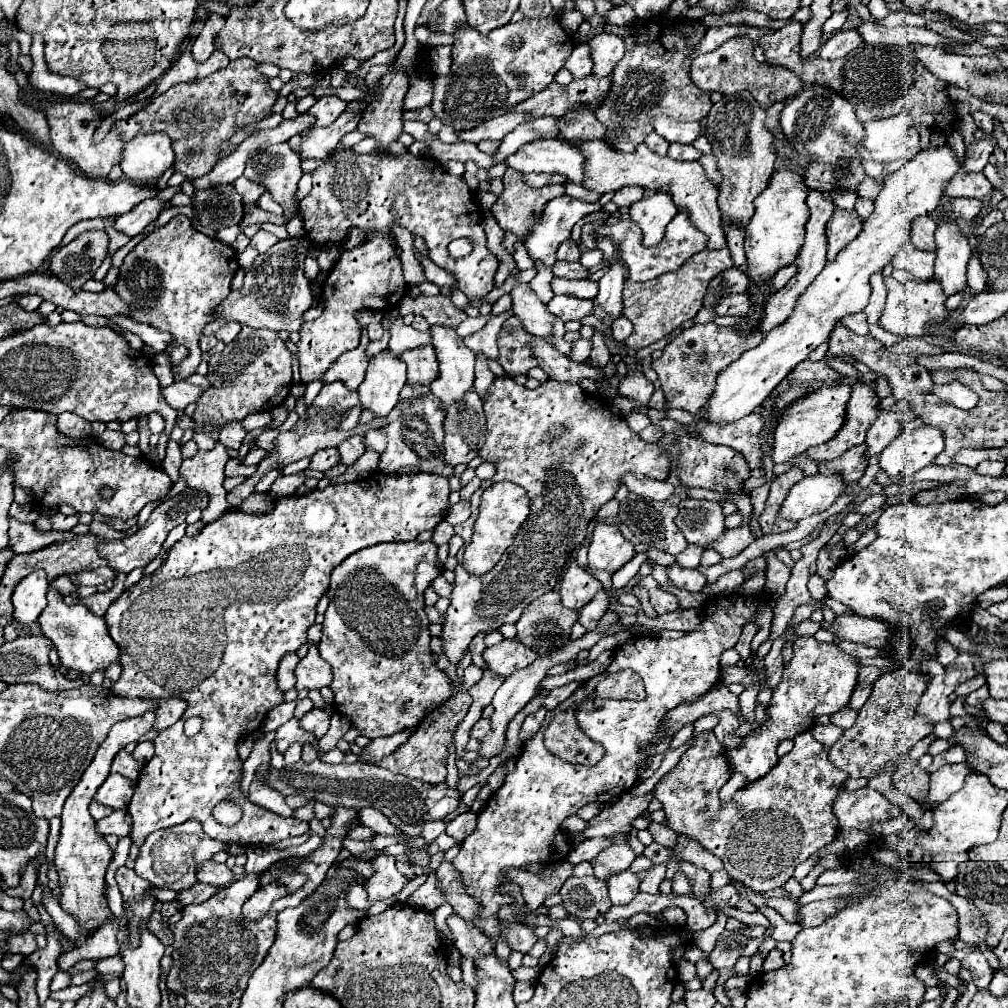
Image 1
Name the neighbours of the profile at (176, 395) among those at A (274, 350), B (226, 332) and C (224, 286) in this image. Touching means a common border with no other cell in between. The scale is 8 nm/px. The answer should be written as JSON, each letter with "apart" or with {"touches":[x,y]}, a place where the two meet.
{"A":{"touches":[205,390]},"B":"apart","C":{"touches":[185,378]}}

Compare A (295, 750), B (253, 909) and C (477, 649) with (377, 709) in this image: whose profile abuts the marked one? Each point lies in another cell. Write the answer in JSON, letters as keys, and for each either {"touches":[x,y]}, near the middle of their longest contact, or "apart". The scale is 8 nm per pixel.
{"A":"apart","B":"apart","C":"apart"}

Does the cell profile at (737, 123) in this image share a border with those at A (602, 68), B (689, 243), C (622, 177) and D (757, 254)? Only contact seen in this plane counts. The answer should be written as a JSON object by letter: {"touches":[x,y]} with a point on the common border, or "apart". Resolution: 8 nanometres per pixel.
{"A":"apart","B":"apart","C":{"touches":[719,208]},"D":{"touches":[756,197]}}

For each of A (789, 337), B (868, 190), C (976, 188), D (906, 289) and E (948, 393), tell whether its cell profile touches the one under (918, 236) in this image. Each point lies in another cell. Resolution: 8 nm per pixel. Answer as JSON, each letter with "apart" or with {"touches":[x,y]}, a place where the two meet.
{"A":{"touches":[913,220]},"B":"apart","C":"apart","D":"apart","E":"apart"}

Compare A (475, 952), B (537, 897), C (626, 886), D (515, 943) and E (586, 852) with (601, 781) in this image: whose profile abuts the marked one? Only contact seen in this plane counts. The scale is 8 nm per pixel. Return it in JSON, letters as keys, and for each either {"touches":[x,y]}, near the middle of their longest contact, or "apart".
{"A":{"touches":[484,933]},"B":{"touches":[510,868]},"C":"apart","D":{"touches":[499,930]},"E":{"touches":[570,851]}}

